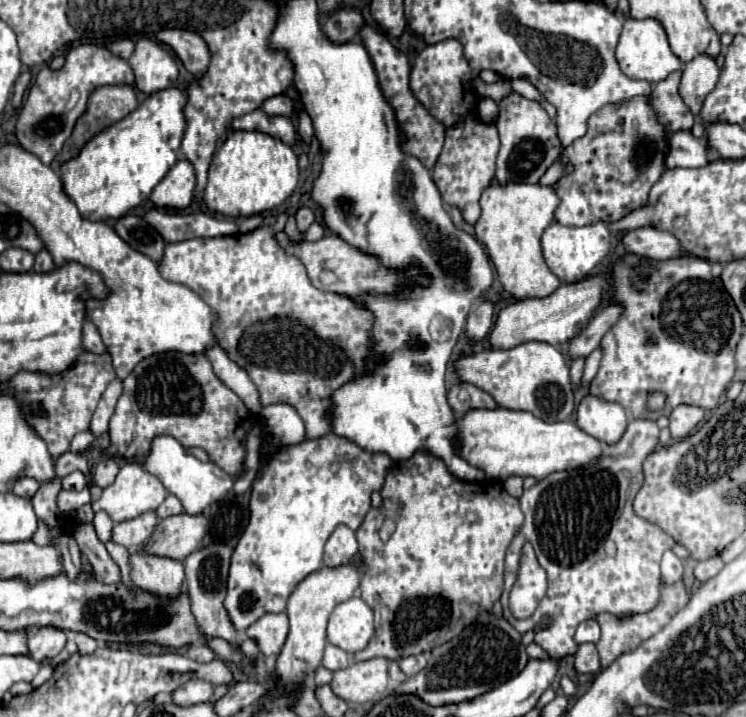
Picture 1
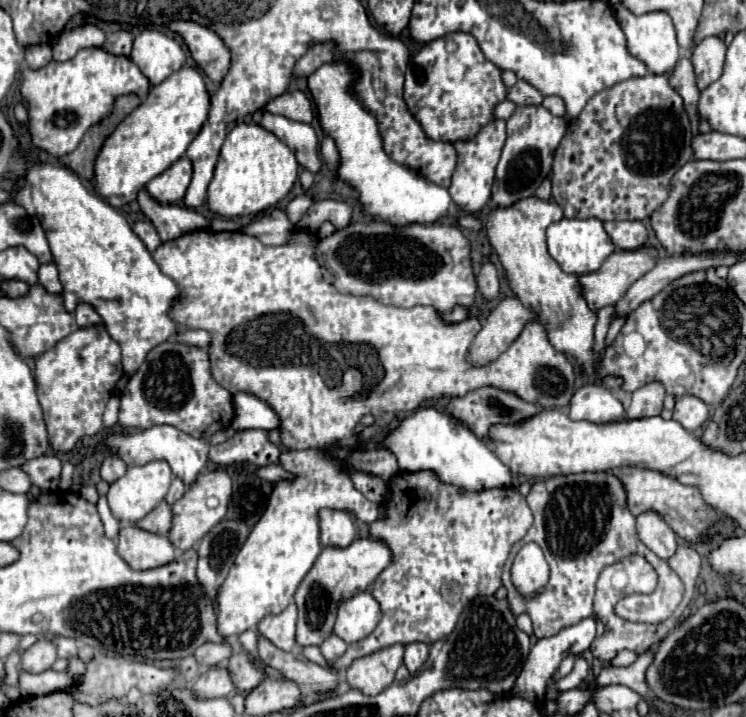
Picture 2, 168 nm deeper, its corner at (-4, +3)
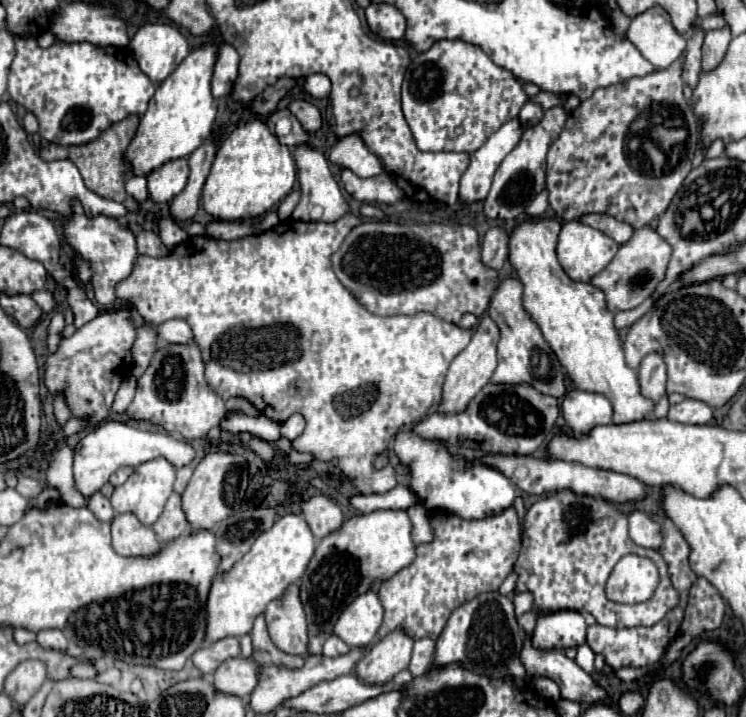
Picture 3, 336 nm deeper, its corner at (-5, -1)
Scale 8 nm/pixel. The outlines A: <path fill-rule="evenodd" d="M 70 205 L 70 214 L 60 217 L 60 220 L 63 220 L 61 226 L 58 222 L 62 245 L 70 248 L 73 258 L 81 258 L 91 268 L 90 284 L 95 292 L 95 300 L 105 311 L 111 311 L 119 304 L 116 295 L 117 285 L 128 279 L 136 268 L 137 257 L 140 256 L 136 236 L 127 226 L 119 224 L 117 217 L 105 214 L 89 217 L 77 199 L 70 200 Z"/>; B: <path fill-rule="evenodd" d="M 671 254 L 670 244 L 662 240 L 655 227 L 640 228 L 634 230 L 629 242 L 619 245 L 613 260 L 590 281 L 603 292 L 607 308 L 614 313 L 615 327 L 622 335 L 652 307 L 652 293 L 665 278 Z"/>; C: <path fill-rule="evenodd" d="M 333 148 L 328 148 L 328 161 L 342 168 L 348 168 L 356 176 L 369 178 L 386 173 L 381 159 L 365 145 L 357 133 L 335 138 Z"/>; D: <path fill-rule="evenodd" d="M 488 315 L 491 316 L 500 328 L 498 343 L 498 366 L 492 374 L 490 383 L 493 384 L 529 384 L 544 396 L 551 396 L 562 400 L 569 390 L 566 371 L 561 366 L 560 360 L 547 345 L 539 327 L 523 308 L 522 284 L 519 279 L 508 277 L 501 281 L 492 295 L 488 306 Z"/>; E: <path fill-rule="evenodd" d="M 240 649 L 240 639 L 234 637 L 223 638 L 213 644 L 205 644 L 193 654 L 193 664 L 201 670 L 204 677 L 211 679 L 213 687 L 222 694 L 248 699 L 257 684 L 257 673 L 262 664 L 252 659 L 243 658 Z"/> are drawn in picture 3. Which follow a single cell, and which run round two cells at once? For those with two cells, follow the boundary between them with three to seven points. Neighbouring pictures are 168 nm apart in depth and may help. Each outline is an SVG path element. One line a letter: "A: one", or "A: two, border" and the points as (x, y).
A: one
B: two, border (650, 298), (645, 299), (635, 307), (619, 310), (614, 313)
C: one
D: one
E: two, border (239, 655), (225, 659), (208, 677)

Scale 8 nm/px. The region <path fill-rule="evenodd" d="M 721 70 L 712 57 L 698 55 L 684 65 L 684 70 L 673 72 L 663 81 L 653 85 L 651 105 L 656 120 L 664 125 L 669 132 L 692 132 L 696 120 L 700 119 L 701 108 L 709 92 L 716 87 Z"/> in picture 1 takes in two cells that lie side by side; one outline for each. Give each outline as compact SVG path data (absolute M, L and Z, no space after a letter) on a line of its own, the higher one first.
M698 55L684 65L679 95L696 120L700 119L701 108L709 92L716 87L721 70L712 57Z
M681 71L673 72L663 81L653 85L651 105L656 120L664 125L669 132L692 132L696 119L688 110L679 95Z

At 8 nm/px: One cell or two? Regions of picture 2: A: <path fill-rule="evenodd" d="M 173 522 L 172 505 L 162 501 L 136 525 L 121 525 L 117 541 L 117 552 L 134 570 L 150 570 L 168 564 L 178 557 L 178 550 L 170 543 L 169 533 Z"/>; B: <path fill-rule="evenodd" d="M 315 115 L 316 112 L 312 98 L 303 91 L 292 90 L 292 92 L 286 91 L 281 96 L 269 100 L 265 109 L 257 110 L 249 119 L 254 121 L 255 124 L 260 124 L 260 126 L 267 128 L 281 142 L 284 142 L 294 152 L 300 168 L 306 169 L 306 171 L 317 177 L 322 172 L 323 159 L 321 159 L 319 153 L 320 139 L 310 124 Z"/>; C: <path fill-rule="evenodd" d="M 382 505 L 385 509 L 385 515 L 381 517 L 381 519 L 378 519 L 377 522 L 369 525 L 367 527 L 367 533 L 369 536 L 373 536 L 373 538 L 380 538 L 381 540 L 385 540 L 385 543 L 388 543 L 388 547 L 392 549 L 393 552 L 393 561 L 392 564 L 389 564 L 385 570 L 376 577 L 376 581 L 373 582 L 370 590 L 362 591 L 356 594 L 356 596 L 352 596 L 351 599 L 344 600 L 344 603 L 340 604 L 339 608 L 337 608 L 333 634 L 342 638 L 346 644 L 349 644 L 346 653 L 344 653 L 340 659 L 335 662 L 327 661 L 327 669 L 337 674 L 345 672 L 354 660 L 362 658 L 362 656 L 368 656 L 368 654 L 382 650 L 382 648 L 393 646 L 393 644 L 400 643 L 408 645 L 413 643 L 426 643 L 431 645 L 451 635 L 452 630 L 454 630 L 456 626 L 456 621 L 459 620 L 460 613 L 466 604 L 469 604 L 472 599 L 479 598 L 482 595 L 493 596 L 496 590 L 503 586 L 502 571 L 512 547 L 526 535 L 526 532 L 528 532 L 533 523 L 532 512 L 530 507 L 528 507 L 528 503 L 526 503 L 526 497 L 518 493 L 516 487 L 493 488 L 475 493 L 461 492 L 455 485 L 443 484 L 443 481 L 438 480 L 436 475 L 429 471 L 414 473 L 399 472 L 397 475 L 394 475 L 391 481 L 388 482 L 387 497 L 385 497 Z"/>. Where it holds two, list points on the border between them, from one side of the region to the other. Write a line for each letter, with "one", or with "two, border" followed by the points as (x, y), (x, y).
A: two, border (135, 526), (151, 531), (167, 536)
B: two, border (265, 109), (287, 117), (309, 124)
C: two, border (370, 590), (371, 595), (379, 605), (381, 617), (367, 635), (349, 644)

